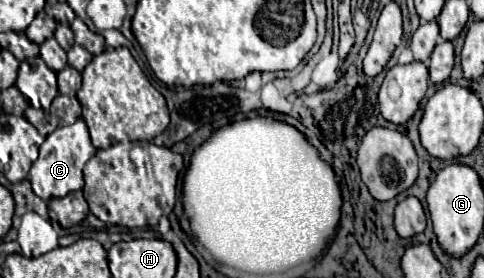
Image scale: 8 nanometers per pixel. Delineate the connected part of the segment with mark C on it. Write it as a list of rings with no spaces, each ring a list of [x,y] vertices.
[[[78,119],[74,125],[58,127],[54,133],[46,137],[46,141],[40,147],[40,157],[30,169],[30,183],[38,197],[44,201],[52,197],[64,197],[72,191],[78,191],[84,187],[84,175],[82,169],[90,157],[96,155],[96,147],[90,141],[88,127],[82,119]]]

